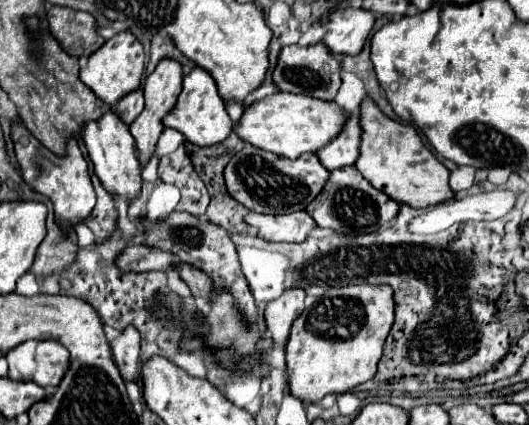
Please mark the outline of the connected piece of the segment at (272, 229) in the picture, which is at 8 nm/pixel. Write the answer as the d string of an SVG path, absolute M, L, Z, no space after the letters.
M296 211L288 215L256 215L248 213L244 223L250 227L252 235L264 241L304 241L308 231L316 227L314 219L306 211Z

